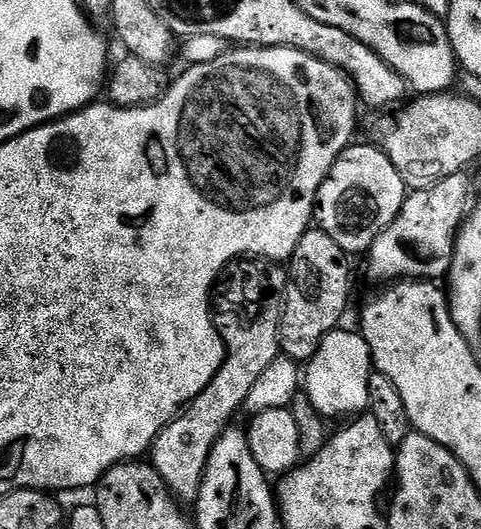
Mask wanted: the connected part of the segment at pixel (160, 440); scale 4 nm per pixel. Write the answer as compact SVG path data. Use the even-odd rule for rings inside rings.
M275 312L267 315L260 324L253 325L252 329L232 329L230 336L236 340L236 355L232 348L225 348L222 367L218 375L210 379L206 391L193 399L152 443L150 464L181 502L195 502L214 443L233 424L232 416L244 409L246 399L254 383L258 383L262 371L266 371L266 367L281 356L280 323Z

